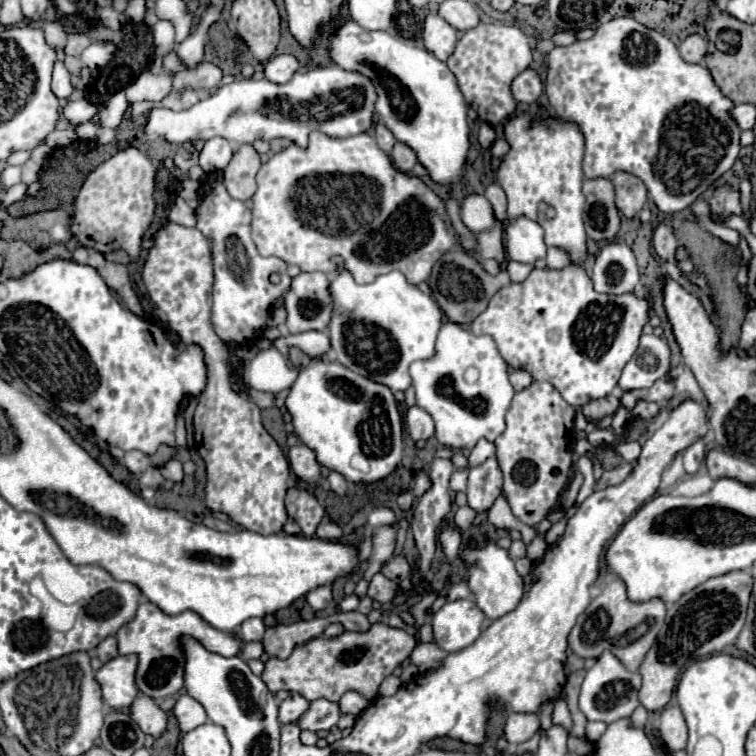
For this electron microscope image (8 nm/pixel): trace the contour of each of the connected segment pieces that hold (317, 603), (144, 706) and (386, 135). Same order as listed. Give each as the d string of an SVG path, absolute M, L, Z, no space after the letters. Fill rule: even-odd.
M331 585L317 587L317 589L309 591L309 593L305 595L305 599L307 599L307 605L309 605L313 611L325 609L325 607L331 603Z
M141 695L131 705L131 711L133 711L131 713L133 721L141 727L145 735L151 735L157 739L167 731L167 713L161 711L153 699L145 699L145 695Z
M375 123L375 137L377 137L377 145L379 145L385 153L391 153L391 149L393 149L393 145L395 145L395 137L393 137L393 133L391 133L385 125Z

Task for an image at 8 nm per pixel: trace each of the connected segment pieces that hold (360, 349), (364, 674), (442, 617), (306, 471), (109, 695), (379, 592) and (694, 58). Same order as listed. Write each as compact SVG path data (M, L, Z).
M341 269L341 273L331 279L331 295L335 301L329 325L333 357L347 369L369 377L375 383L387 385L391 391L405 391L411 385L409 365L419 359L429 359L435 353L435 339L443 317L443 311L437 307L435 299L423 293L419 287L409 285L401 271L391 271L387 275L379 275L373 283L357 285L353 275Z
M373 623L369 631L363 633L343 631L331 639L315 637L303 645L297 645L285 661L271 657L265 663L261 679L271 693L285 689L301 693L307 701L327 699L337 703L345 691L357 691L363 697L373 699L377 697L381 681L411 655L415 645L417 639L405 629L395 629L387 623Z
M473 599L449 601L433 615L433 639L447 653L461 651L481 635L483 621L485 613Z
M303 443L289 447L289 467L291 471L297 475L297 479L305 481L305 483L317 483L321 477L321 467L315 461L315 455L309 447L305 447Z
M123 655L107 661L101 669L95 671L95 681L101 687L103 701L109 711L121 711L129 707L137 695L135 687L135 655Z
M377 573L377 575L373 575L373 579L369 583L367 595L379 603L389 603L395 597L395 589L397 589L397 585L393 581L389 581L383 573Z
M689 35L681 43L679 51L687 63L701 63L701 59L705 57L705 51L707 51L707 41L701 35Z

